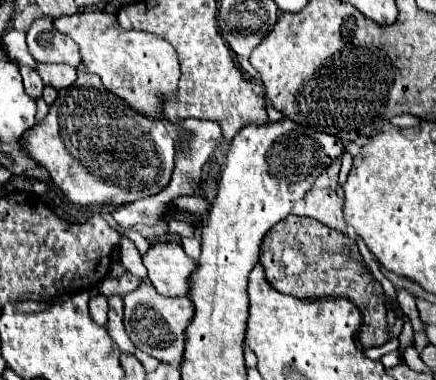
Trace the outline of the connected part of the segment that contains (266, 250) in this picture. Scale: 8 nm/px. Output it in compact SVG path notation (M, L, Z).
M289 215L269 229L261 243L259 263L265 279L279 293L293 295L297 299L321 299L321 297L345 297L357 305L363 315L359 339L363 347L379 347L387 343L387 307L383 299L381 283L375 281L367 269L355 235L329 229L311 217Z

